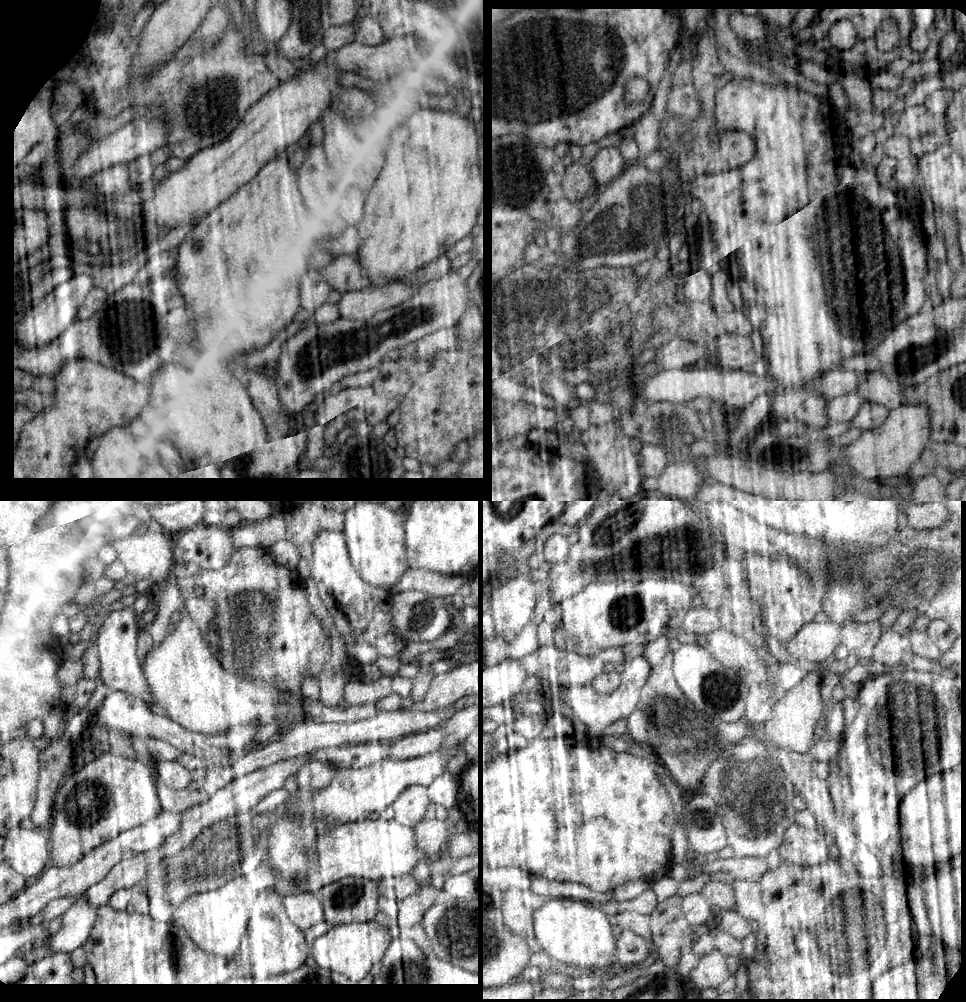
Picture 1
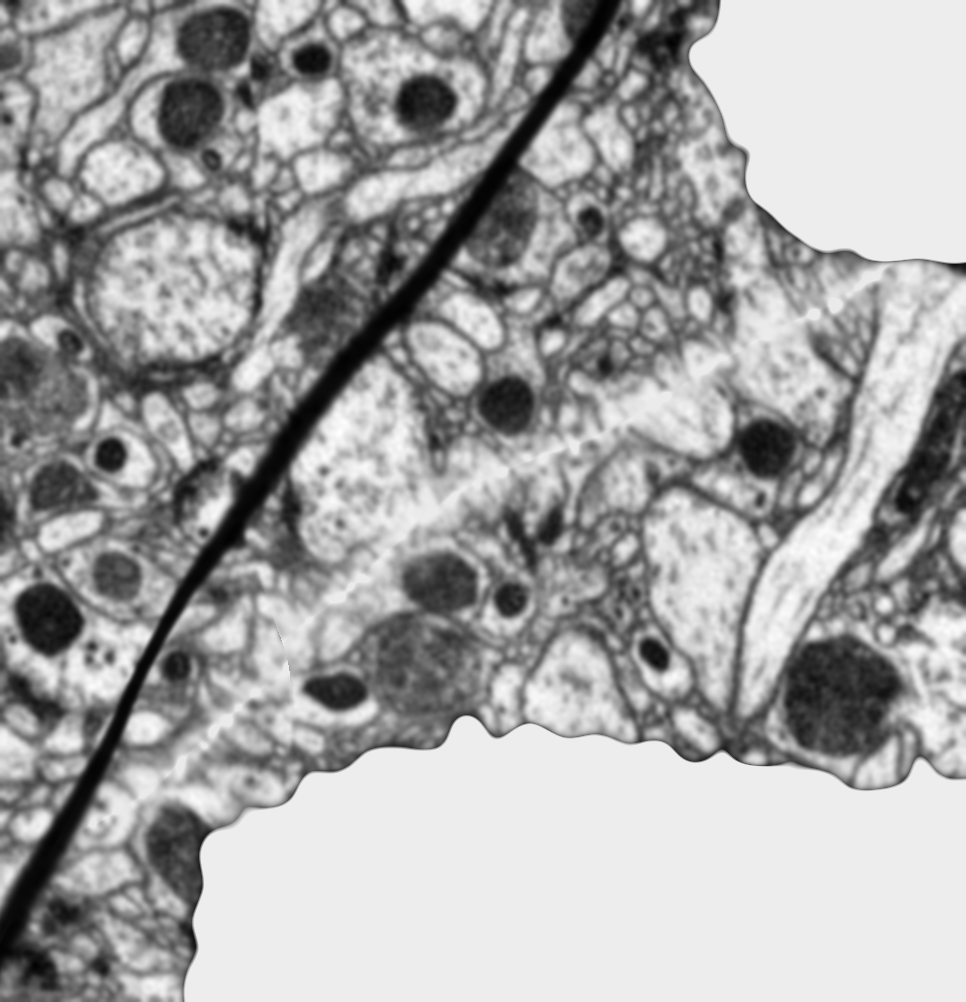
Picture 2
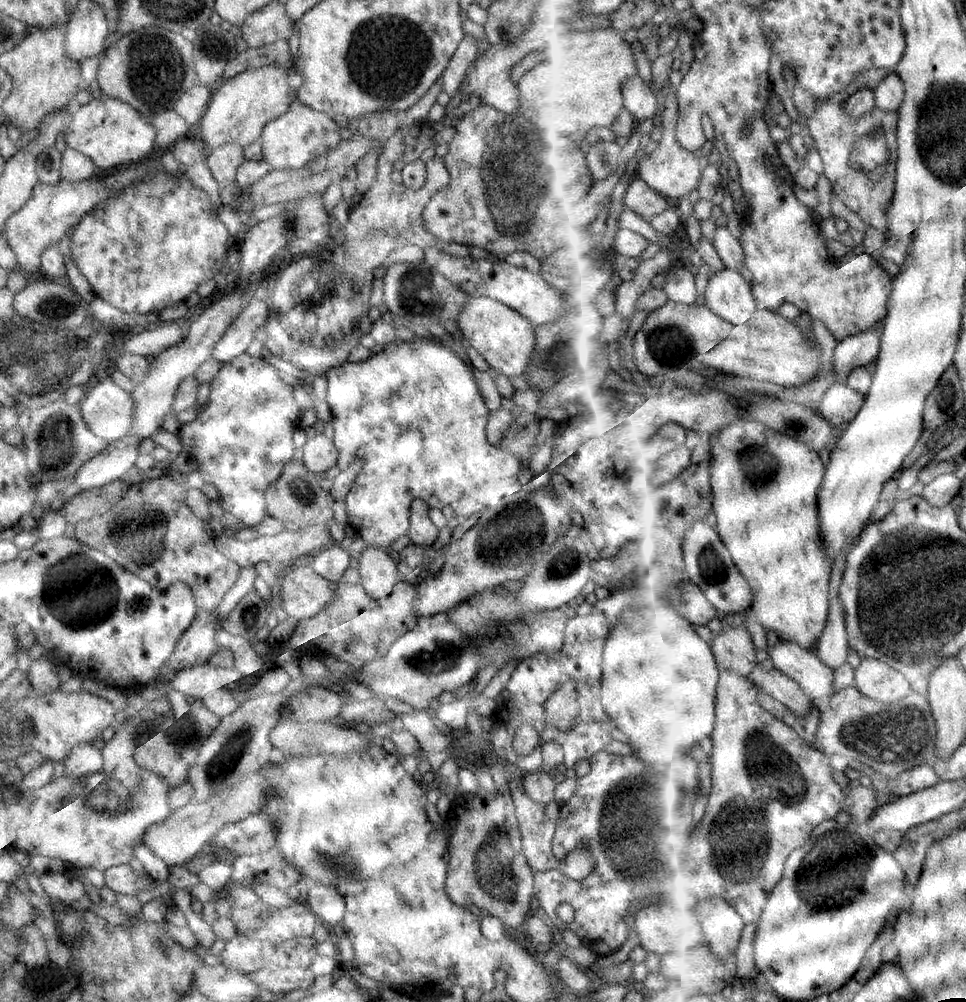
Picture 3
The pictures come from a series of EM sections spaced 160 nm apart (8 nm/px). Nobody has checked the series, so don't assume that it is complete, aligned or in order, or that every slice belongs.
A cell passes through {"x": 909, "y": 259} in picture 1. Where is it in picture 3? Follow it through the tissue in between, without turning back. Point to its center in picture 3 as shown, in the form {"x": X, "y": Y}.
{"x": 358, "y": 821}

